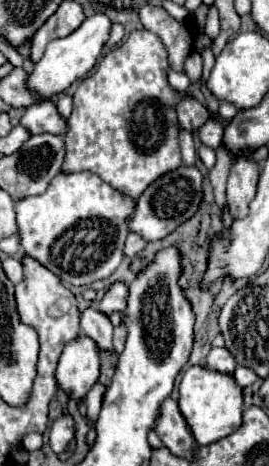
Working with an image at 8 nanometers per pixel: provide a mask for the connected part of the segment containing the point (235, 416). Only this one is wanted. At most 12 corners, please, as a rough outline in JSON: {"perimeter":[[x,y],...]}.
{"perimeter":[[191,365],[179,409],[197,445],[235,433],[243,389],[231,373]]}

